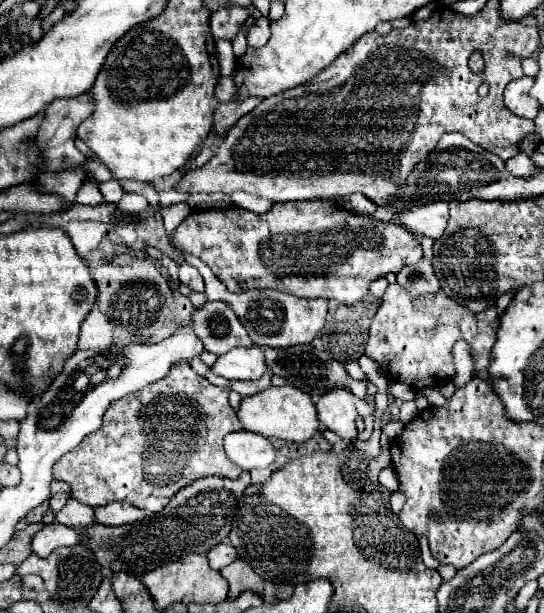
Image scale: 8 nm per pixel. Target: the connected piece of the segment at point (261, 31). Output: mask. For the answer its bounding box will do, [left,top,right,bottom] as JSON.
[247,16,271,48]

